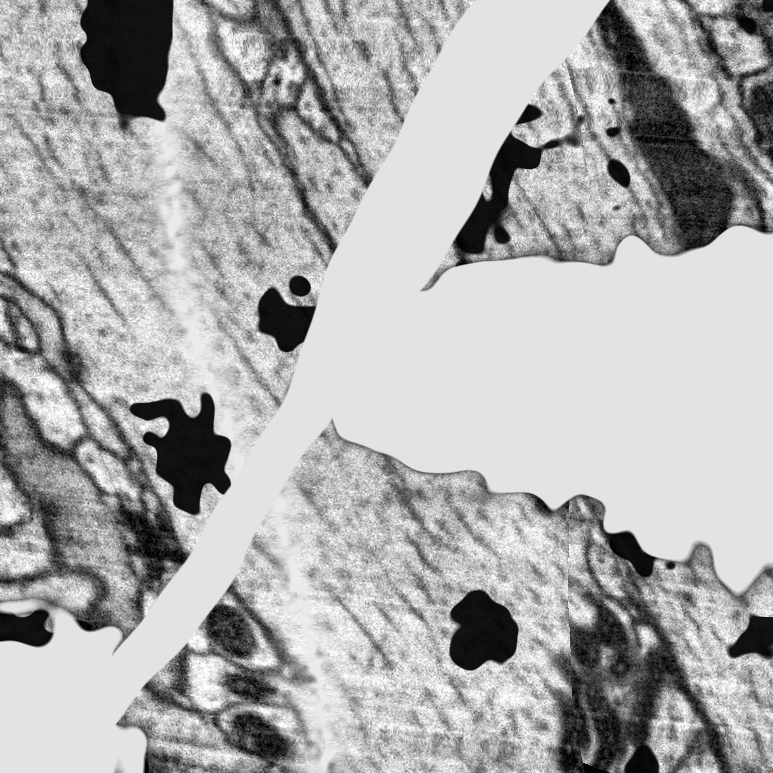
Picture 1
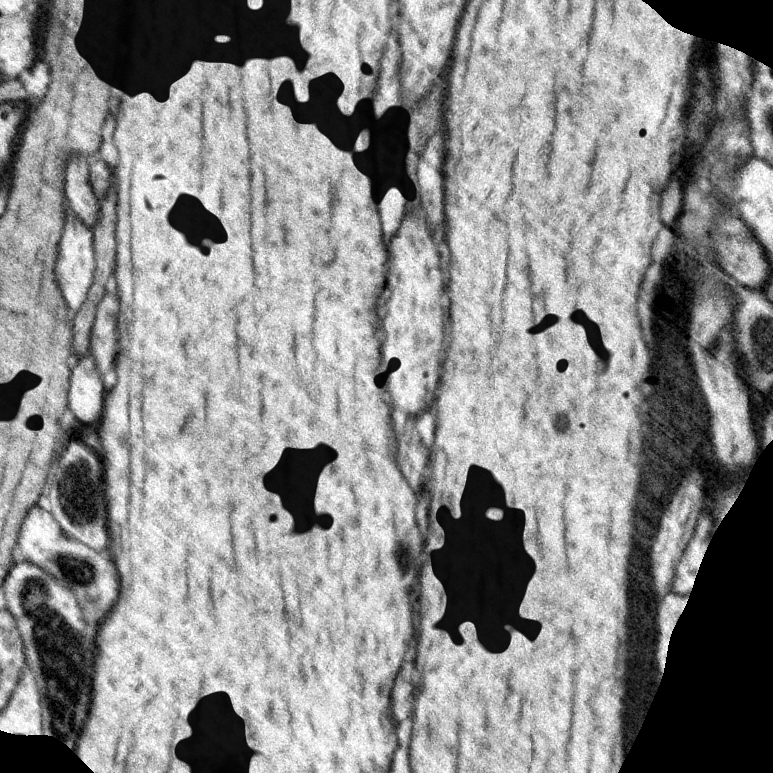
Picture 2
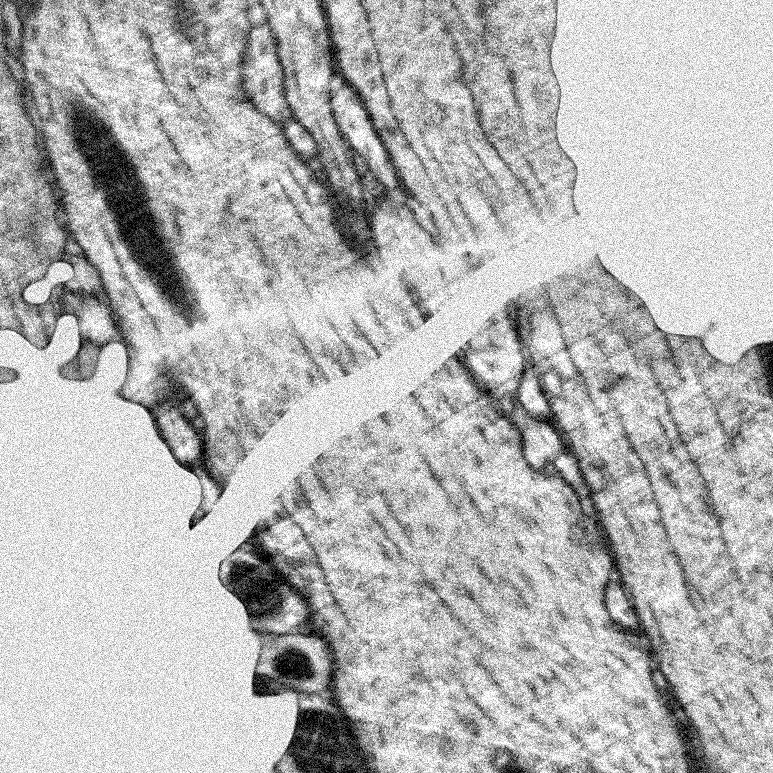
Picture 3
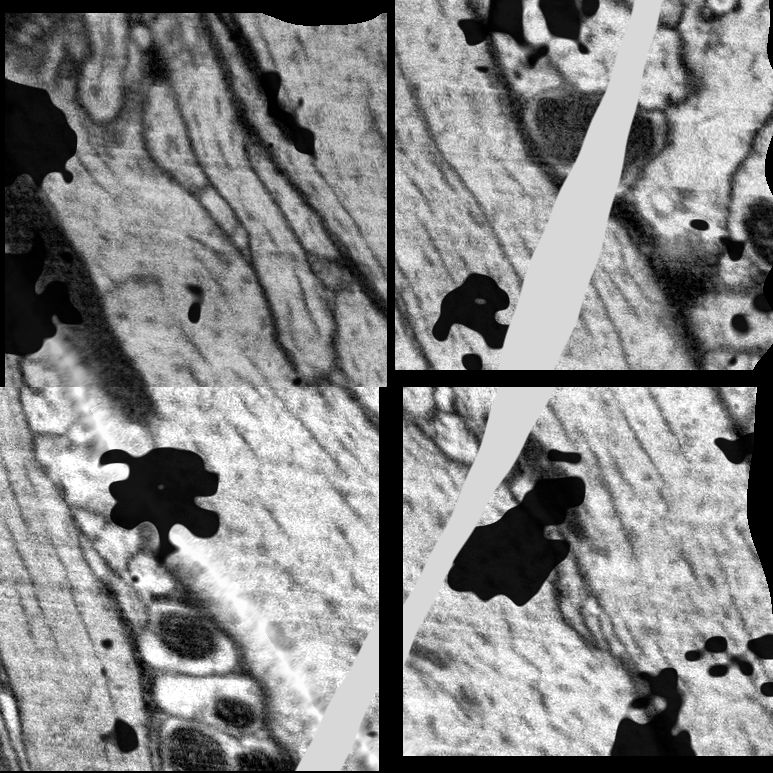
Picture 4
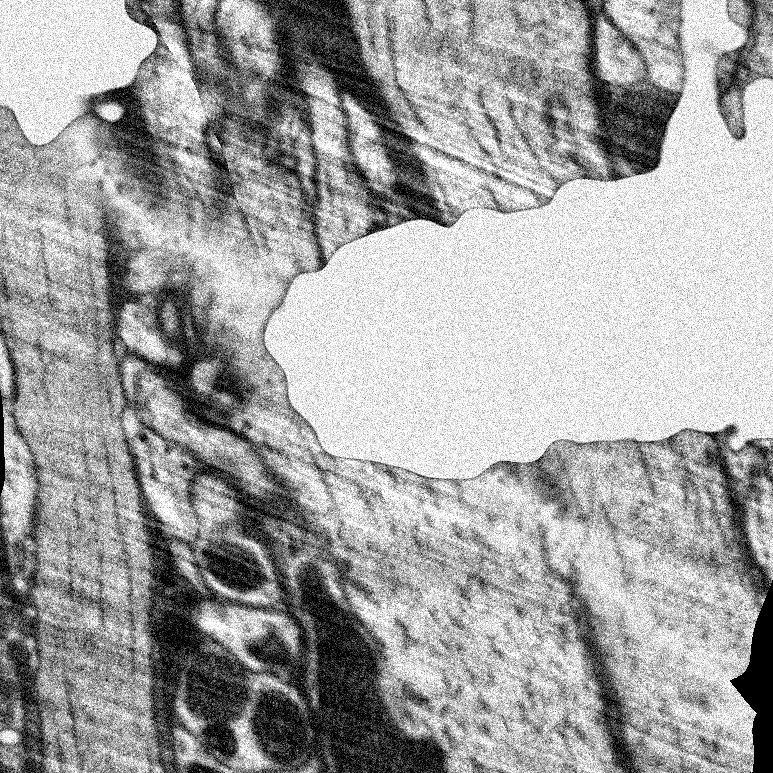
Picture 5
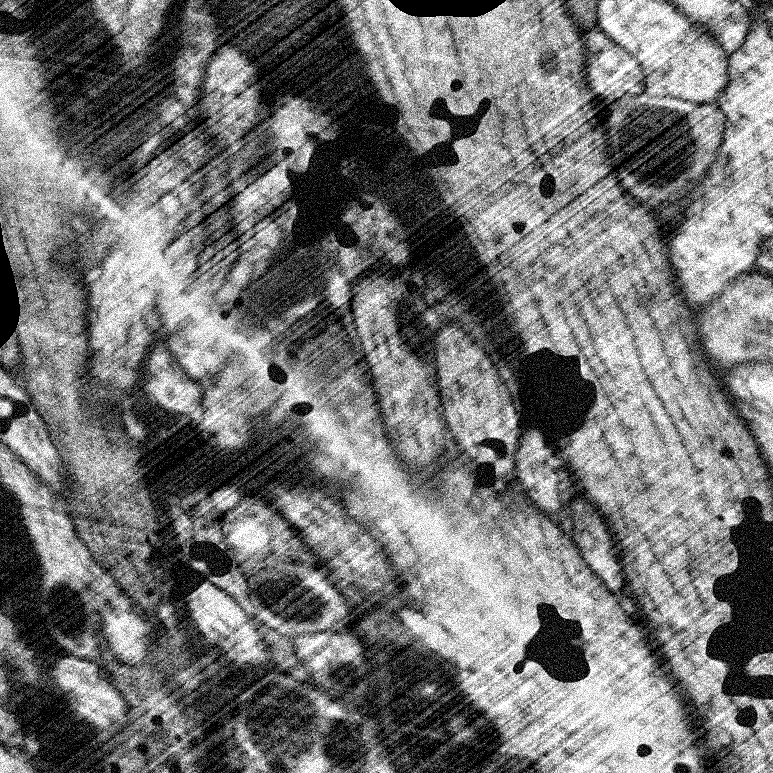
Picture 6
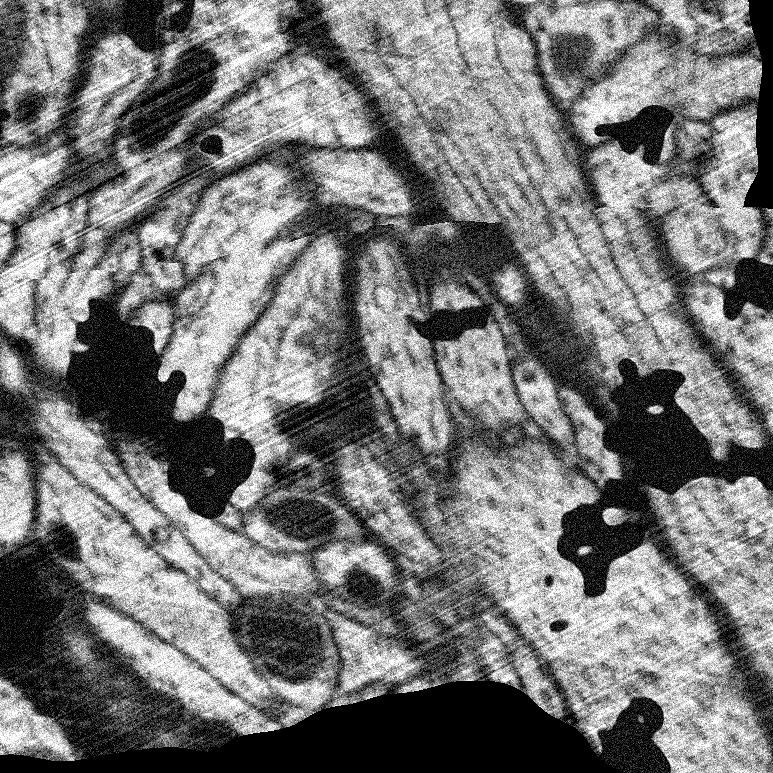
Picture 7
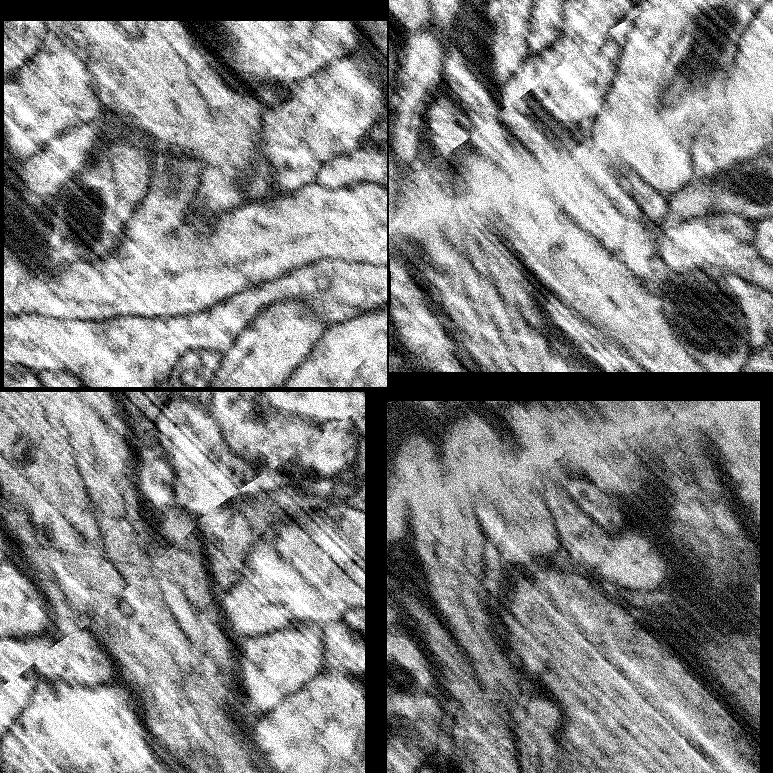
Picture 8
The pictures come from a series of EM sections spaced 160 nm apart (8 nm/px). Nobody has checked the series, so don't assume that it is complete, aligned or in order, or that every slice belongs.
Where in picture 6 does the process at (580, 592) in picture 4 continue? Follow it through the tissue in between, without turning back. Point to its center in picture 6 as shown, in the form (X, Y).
(594, 541)

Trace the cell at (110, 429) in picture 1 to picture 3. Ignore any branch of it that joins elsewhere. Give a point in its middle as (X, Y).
(181, 439)

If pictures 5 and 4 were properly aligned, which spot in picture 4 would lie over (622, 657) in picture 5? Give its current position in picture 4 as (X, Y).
(660, 659)

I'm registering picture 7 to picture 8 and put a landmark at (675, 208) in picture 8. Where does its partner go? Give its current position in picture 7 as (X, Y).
(259, 542)

